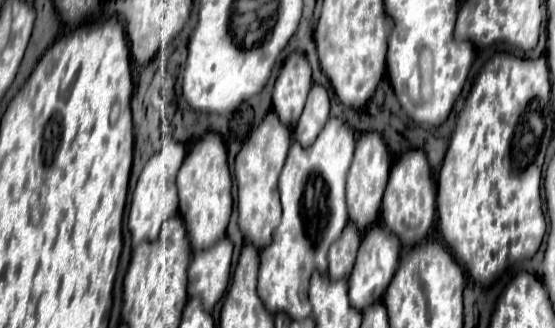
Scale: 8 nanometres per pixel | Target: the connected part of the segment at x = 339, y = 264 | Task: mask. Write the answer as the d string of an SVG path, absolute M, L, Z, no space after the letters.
M348 221L346 227L342 229L342 235L332 243L328 253L328 273L332 279L338 279L352 271L358 245L360 245L358 227L354 227L354 223Z

